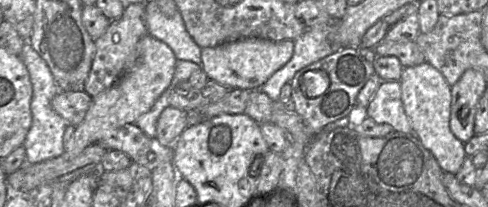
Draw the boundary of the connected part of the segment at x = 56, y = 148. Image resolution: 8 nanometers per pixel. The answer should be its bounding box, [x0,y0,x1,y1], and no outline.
[21,41,68,164]

